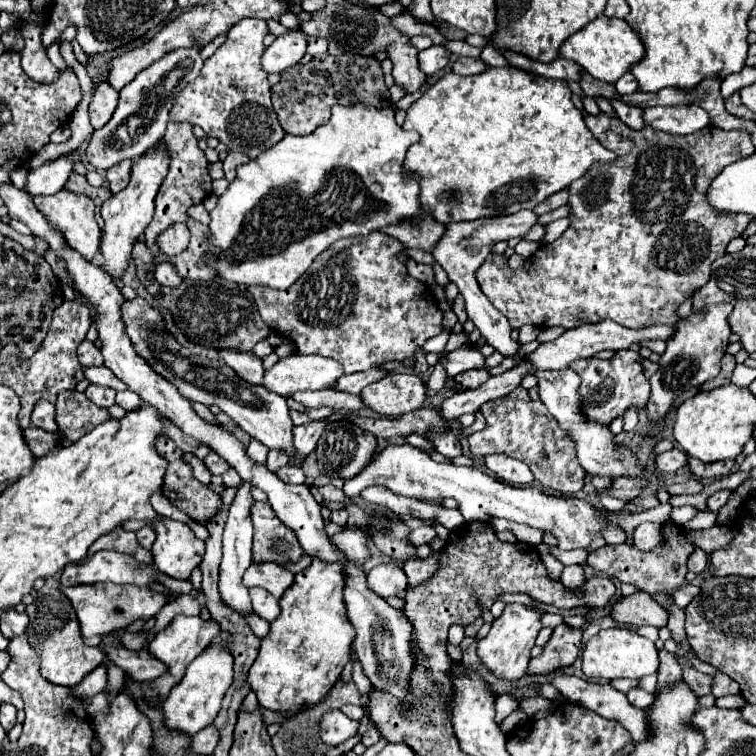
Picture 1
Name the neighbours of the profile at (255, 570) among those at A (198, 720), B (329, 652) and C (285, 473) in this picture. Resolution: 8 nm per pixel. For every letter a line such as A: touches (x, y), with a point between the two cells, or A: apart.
A: apart
B: touches (289, 587)
C: apart

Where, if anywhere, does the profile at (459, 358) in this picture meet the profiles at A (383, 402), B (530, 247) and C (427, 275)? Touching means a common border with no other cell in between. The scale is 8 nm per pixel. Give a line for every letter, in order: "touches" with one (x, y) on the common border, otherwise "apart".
A: apart
B: apart
C: apart

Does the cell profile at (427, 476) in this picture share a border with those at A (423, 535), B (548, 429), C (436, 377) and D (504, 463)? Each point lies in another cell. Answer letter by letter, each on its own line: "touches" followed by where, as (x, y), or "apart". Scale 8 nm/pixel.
A: apart
B: touches (557, 495)
C: apart
D: touches (516, 486)

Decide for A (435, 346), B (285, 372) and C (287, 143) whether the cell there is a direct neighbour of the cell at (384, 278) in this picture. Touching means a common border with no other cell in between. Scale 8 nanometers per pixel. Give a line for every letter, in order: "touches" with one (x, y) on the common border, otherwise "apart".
A: touches (431, 337)
B: touches (323, 356)
C: touches (313, 260)

